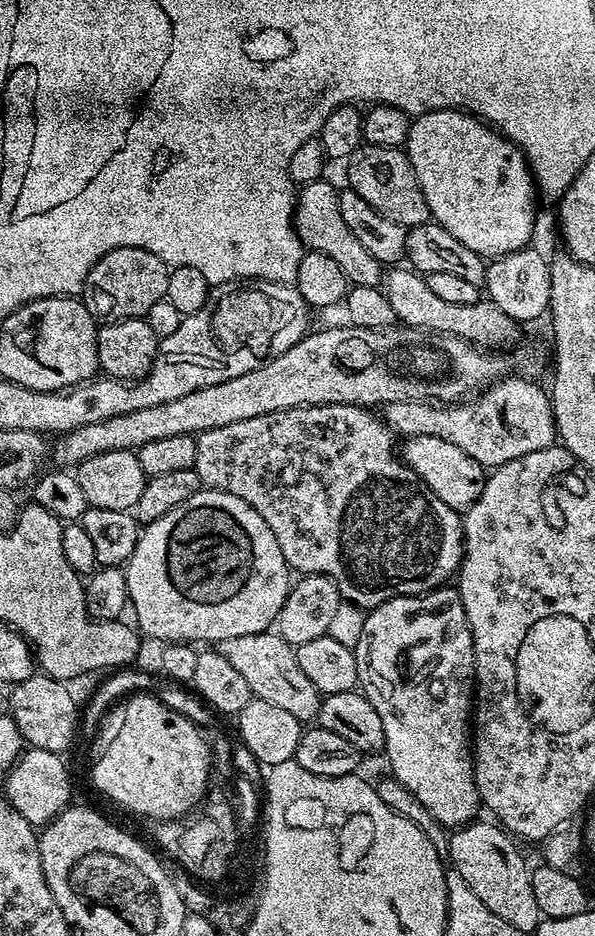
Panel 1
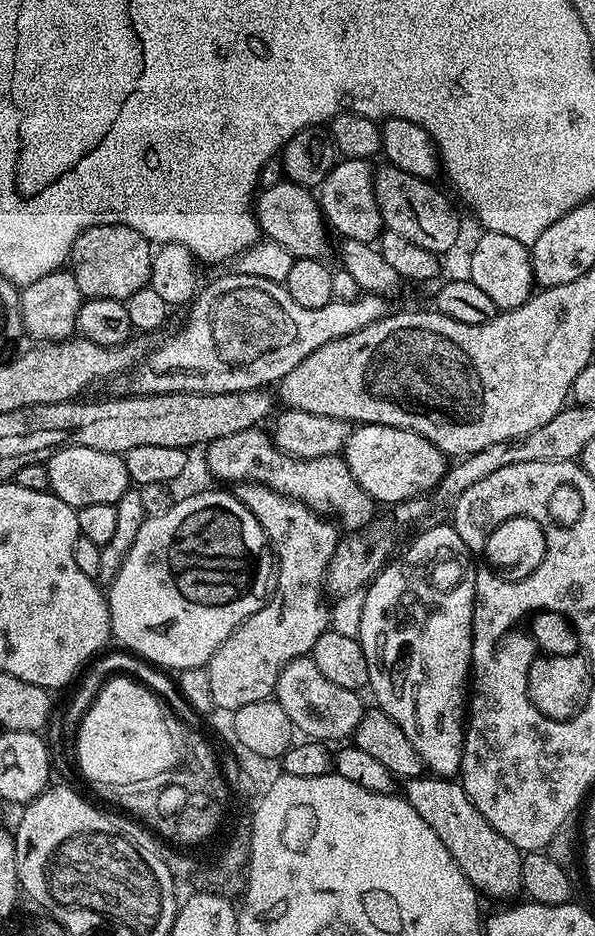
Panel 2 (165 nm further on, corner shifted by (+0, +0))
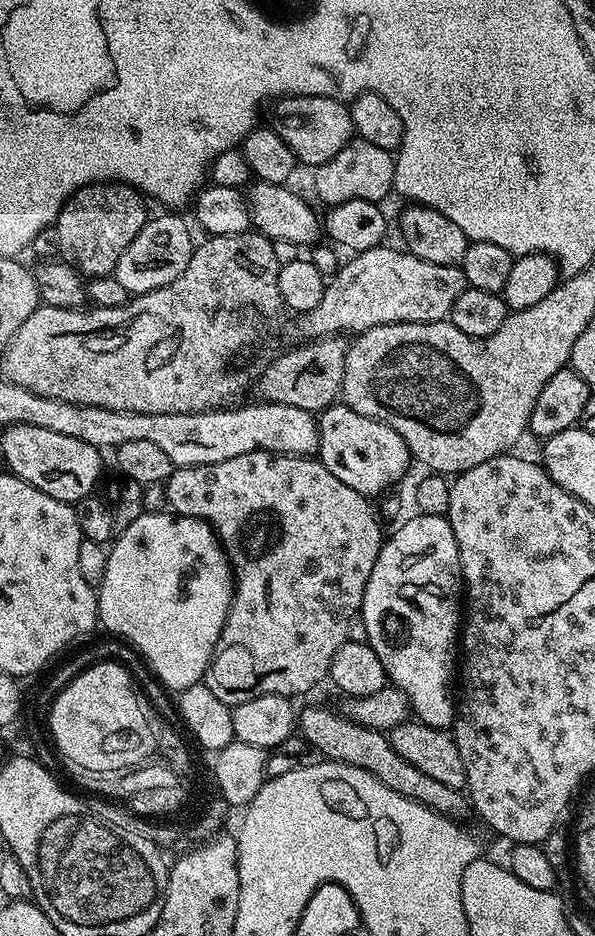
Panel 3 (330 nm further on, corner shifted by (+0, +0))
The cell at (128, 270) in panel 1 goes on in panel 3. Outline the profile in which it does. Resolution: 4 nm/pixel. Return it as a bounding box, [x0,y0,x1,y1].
[54,182,150,278]

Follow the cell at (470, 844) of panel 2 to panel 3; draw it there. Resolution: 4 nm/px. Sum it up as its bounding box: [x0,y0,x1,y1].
[298,704,466,818]

